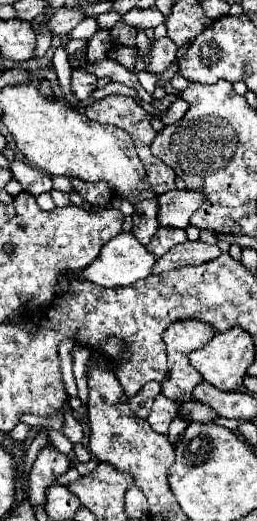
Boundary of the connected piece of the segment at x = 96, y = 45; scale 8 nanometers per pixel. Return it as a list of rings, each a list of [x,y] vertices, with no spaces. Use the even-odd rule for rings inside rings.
[[[97,27],[95,35],[89,39],[89,47],[87,47],[87,57],[89,57],[89,61],[99,61],[101,57],[107,57],[105,53],[107,53],[111,47],[113,47],[113,41],[111,41],[109,29]]]

